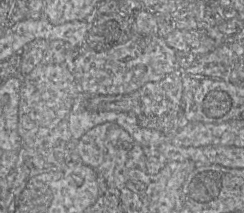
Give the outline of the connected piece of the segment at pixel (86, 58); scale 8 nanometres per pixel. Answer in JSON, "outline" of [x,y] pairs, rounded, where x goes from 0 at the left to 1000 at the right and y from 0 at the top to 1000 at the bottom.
{"outline":[[[545,164],[512,202],[439,235],[389,239],[336,221],[287,291],[287,329],[320,394],[328,432],[398,446],[537,441],[607,385],[664,376],[713,333],[738,333],[725,239],[701,225],[672,178],[648,164]]]}

